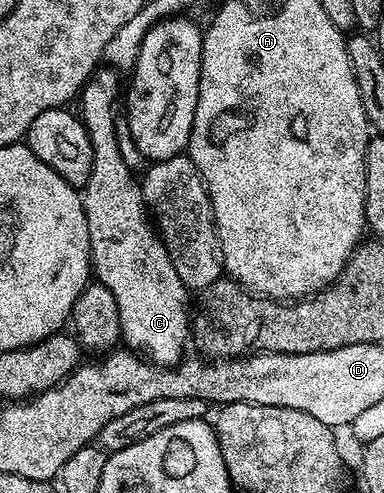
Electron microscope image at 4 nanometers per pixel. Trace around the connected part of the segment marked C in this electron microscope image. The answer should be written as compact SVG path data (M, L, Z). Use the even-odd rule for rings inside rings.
M107 70L93 71L78 96L78 114L84 120L92 146L92 168L88 185L82 191L90 229L92 271L114 293L114 301L118 301L123 346L158 367L174 367L185 358L184 346L190 343L190 292L182 285L182 277L178 277L163 241L150 222L137 172L122 157L116 124L122 83L120 87L115 70Z

